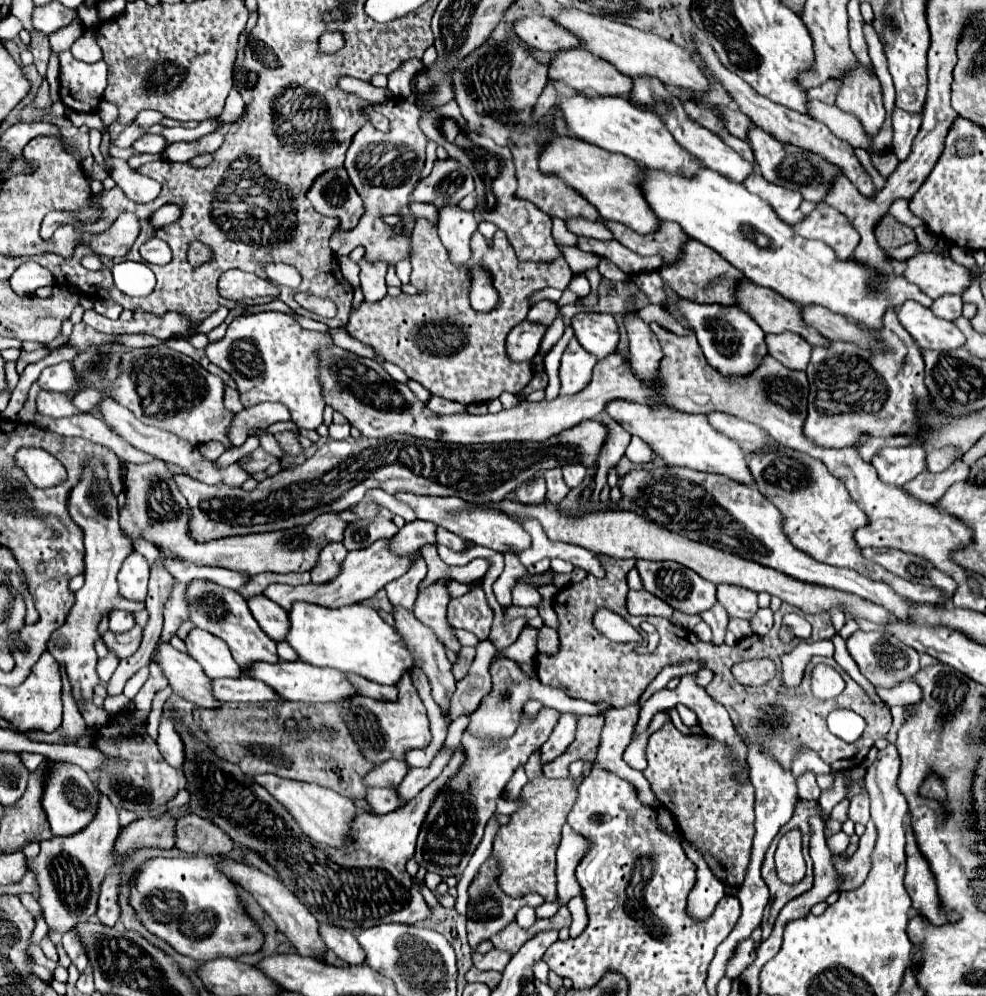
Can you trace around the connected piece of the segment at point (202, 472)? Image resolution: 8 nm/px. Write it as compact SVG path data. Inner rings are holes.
M103 399L97 407L103 411L105 421L107 421L125 441L129 441L135 449L145 451L145 453L151 453L151 455L155 455L157 459L165 461L165 463L179 465L179 467L183 469L183 473L187 473L187 475L193 477L193 479L199 479L199 481L219 481L219 475L221 475L223 467L217 467L215 461L205 459L205 457L197 451L197 447L185 443L183 439L177 439L177 435L173 435L173 433L167 433L167 431L161 431L161 429L157 429L157 427L149 427L149 425L141 423L133 413L129 413L125 407L121 407L121 405L119 405L117 401L113 401L113 399Z

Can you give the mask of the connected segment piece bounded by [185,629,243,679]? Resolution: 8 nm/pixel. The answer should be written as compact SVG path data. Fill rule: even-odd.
M193 629L187 635L185 645L189 649L189 655L203 667L207 677L211 677L211 679L217 679L217 677L239 679L243 675L241 667L233 661L227 643L217 639L215 635L209 635L207 631Z

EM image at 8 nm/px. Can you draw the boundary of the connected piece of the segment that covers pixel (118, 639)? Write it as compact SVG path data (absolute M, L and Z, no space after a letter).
M136 625L131 630L127 631L127 633L122 634L115 635L108 630L102 638L111 651L115 651L121 659L125 659L125 657L131 657L131 655L139 649L142 634L143 629Z

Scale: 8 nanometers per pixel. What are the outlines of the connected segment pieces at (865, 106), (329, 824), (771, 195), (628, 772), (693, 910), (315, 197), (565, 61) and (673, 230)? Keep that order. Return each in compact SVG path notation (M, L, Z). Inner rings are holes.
M857 63L857 67L841 75L839 81L841 93L837 93L835 105L847 113L853 113L863 123L869 137L875 137L885 121L883 89L875 69L867 69L865 65Z
M273 773L255 775L253 779L259 785L263 785L281 805L285 805L289 809L289 813L295 817L295 821L299 823L299 827L303 829L303 833L307 837L311 837L317 843L331 845L331 847L343 847L347 843L349 823L355 817L355 805L351 799L347 799L327 787L321 787L315 783L301 783L301 781L283 779Z
M753 173L751 177L745 179L743 187L755 195L759 195L761 199L769 201L771 207L775 209L775 213L789 225L797 225L801 223L801 219L805 219L805 213L801 213L799 205L803 201L801 195L797 195L797 191L789 191L785 187L777 187L769 181L763 179L761 173Z
M633 703L631 707L619 707L611 709L605 713L605 729L603 729L603 739L599 745L599 753L595 759L595 765L603 765L609 771L615 771L617 775L623 775L623 779L633 781L637 785L637 793L643 803L649 803L653 807L659 807L659 799L655 797L649 781L641 771L631 769L623 761L623 751L631 743L631 735L635 733L635 725L639 719L641 705Z
M685 841L685 851L687 857L697 865L697 883L689 893L687 911L693 919L707 919L713 913L719 899L725 895L725 885L717 877L713 877L701 851L693 847L693 843Z
M345 169L327 171L321 177L317 177L307 197L319 213L339 217L341 219L339 227L343 231L355 229L355 225L365 213L365 205L357 195L355 187L349 183Z
M585 49L555 53L549 77L591 95L629 95L629 89L633 89L631 77L621 75L611 63L589 55Z
M605 221L613 237L625 245L627 249L639 253L639 255L661 255L663 265L673 265L683 251L683 243L687 243L687 235L677 223L659 223L659 229L649 235L639 235L629 227L623 227L615 221Z

